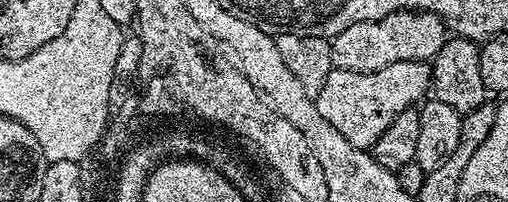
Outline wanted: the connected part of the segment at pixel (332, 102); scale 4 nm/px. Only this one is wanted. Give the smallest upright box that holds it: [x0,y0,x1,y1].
[315,60,432,151]

